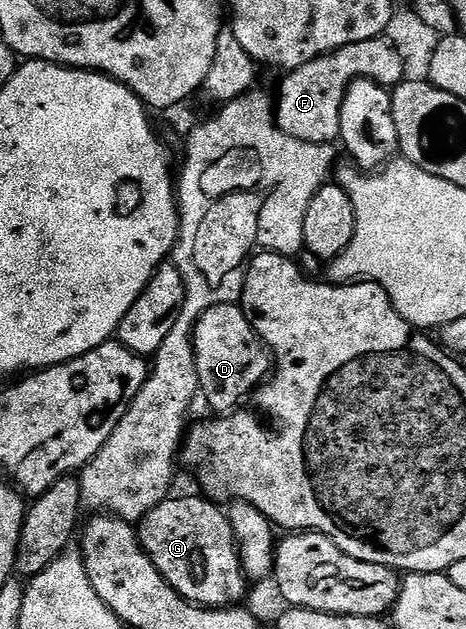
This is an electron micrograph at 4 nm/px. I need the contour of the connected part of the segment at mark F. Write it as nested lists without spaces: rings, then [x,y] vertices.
[[[385,35],[337,48],[281,77],[282,85],[276,95],[277,124],[284,134],[302,142],[334,144],[340,137],[340,106],[350,83],[375,80],[378,84],[395,86],[404,80],[404,66],[400,50]]]

